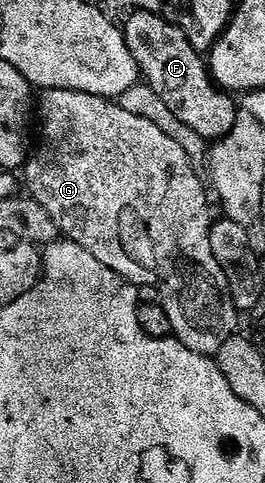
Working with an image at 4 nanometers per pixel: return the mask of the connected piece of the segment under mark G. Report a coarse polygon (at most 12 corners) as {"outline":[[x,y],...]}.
{"outline":[[46,90],[22,170],[65,239],[219,355],[242,314],[186,152]]}

